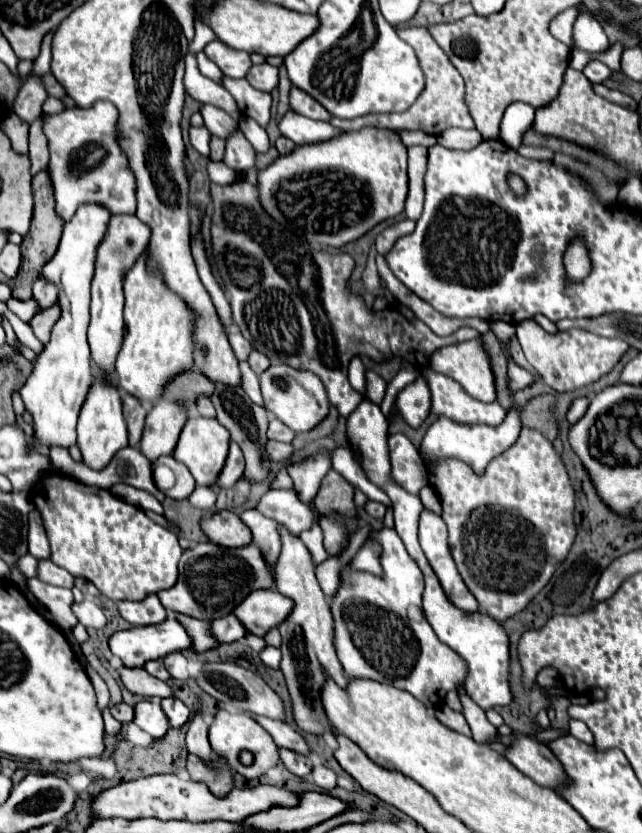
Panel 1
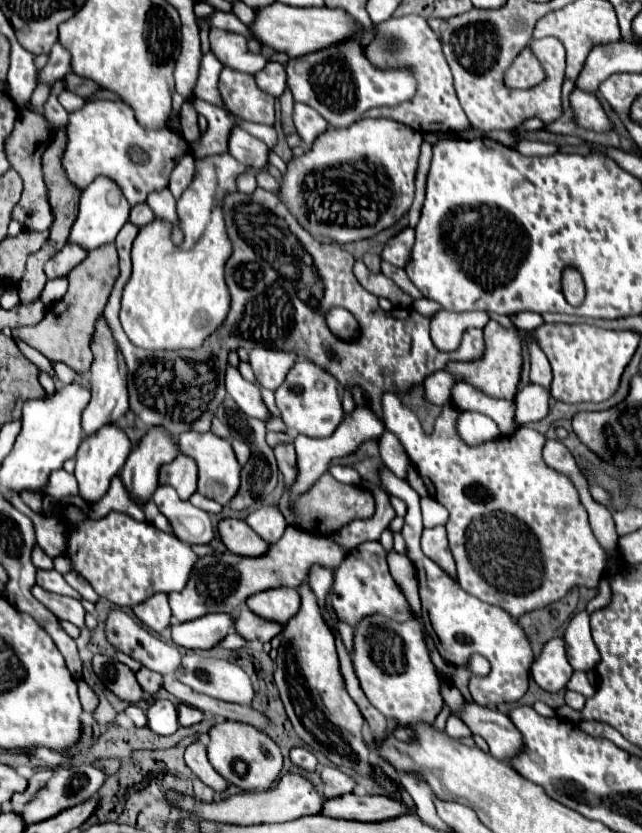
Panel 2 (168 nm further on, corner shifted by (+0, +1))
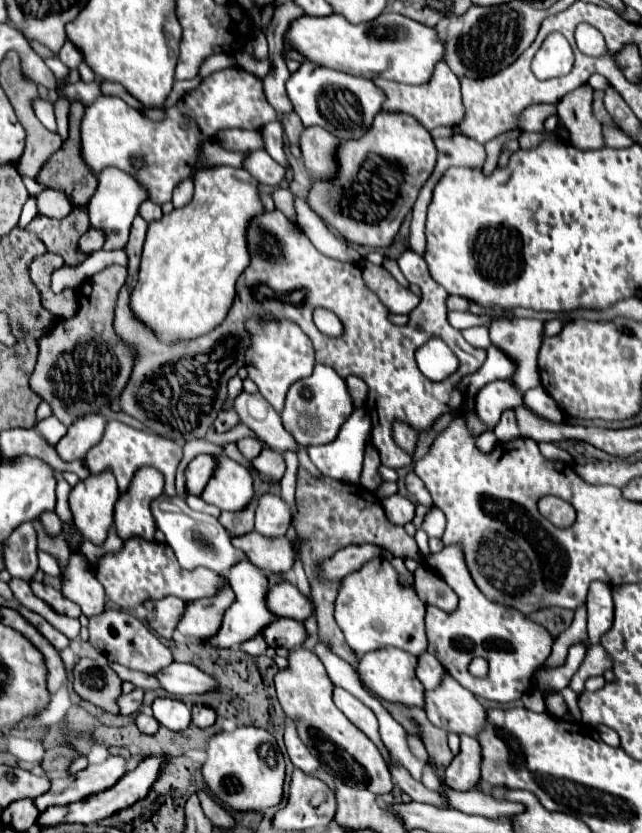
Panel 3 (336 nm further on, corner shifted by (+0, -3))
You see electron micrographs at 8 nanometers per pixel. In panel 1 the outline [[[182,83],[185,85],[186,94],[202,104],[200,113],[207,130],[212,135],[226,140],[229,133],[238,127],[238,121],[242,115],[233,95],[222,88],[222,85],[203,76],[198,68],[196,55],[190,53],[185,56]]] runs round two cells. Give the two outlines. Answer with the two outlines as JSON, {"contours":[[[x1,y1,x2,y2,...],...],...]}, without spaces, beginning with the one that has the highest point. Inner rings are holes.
{"contours":[[[188,53,185,56,185,73,182,81,186,94,201,104,214,104,220,110,229,114,235,121,239,121,242,115,237,107,237,101,233,99,222,85,216,84,210,78,201,74,196,62,196,55]],[[202,104,200,108,204,125,212,135,226,140,229,133,238,127,238,121,235,121,233,117,226,114,225,111,220,110,220,108,217,108,214,104]]]}

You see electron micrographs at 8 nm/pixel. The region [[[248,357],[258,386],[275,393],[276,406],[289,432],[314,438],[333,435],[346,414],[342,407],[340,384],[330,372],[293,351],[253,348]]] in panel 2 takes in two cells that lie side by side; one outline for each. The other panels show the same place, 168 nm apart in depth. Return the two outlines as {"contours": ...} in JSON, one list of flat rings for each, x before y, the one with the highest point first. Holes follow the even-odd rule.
{"contours":[[[253,348,248,352,248,357,258,386,275,392,300,356,293,351]],[[308,357,298,358,286,375,284,383,274,393,283,423,293,435,303,434,314,438,330,437,346,415,342,407,341,388,337,379]]]}

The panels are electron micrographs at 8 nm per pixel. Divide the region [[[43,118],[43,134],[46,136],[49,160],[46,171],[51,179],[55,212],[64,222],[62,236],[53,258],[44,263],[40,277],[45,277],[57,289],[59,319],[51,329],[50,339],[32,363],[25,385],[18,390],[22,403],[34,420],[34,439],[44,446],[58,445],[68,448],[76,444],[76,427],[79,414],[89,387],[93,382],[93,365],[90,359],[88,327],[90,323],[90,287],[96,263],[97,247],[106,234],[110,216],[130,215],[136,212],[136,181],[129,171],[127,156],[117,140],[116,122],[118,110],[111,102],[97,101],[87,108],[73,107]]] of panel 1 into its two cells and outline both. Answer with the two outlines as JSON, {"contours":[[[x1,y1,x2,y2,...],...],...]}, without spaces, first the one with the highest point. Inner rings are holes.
{"contours":[[[97,101,87,108,73,107,43,118,43,134,46,136,49,160,46,171,51,179,55,212,64,222,69,222,82,205,98,204,111,215,130,215,136,212,136,181,129,171,127,156,117,140,116,122,118,110,111,102]],[[98,204,82,205,69,222,64,223,62,236,53,258,44,263,40,277,57,289,59,319,51,329,50,339,32,363,25,385,18,390,22,403,34,420,34,439,44,446,68,448,76,444,76,427,89,387,93,382,88,327,90,323,90,287,96,263,97,247,106,234,111,213]]]}

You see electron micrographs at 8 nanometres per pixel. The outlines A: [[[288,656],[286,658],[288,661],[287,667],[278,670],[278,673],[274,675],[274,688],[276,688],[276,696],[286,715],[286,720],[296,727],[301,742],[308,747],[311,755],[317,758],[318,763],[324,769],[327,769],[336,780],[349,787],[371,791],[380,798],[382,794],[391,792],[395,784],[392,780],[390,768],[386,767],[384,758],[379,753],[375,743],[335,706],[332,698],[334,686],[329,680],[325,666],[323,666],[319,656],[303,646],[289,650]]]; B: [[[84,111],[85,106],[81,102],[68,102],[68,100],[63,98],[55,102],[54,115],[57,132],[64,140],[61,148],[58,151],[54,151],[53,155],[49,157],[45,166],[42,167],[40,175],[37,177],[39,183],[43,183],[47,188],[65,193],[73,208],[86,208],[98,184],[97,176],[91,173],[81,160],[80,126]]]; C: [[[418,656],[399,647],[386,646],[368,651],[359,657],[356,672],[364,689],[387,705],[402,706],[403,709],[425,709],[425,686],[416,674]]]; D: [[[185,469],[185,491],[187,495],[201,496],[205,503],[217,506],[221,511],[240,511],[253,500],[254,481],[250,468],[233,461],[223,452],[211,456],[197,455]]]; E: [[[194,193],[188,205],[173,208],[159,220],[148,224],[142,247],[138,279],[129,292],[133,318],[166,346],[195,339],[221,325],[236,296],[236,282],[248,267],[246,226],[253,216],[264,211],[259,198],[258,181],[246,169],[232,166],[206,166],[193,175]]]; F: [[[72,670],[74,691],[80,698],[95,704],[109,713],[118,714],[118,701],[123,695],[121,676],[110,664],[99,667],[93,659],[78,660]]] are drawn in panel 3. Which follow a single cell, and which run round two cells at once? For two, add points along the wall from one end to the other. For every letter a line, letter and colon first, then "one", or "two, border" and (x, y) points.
A: one
B: two, border (70, 102), (67, 120), (65, 138)
C: one
D: two, border (214, 456), (215, 466), (200, 495)
E: one
F: one

